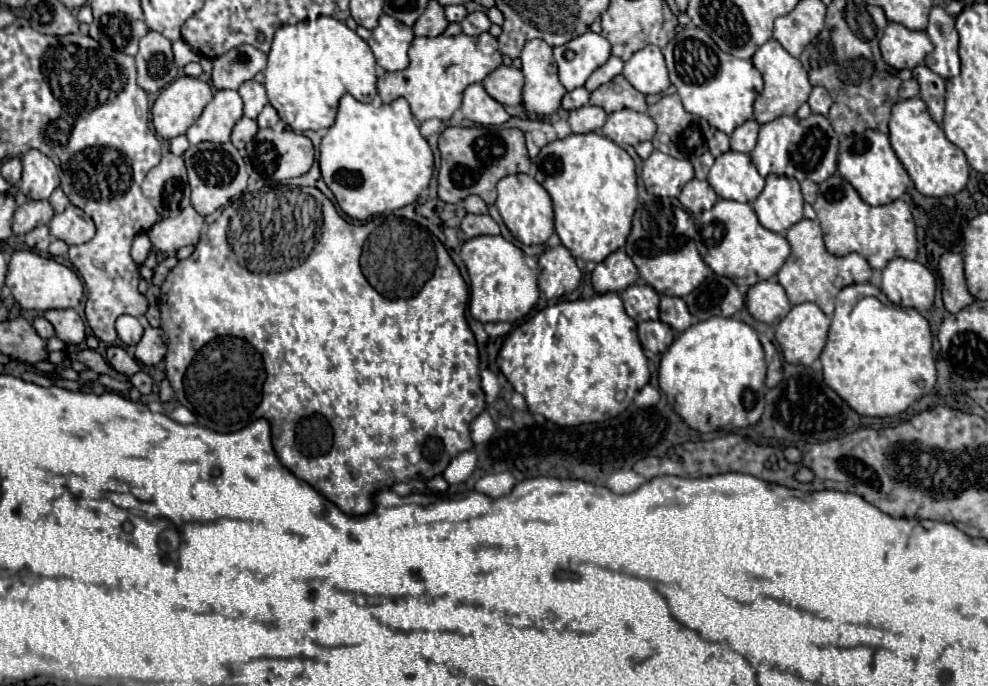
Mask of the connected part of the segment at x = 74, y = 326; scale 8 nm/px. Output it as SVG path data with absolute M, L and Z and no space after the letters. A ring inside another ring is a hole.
M48 310L46 320L54 326L54 334L56 338L60 338L66 344L72 346L80 346L86 340L86 326L82 322L82 318L74 312L74 310Z

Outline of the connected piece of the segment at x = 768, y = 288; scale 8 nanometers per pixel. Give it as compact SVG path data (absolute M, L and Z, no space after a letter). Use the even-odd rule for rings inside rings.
M764 280L750 286L746 294L746 306L756 320L770 326L776 326L792 308L784 288L776 280Z

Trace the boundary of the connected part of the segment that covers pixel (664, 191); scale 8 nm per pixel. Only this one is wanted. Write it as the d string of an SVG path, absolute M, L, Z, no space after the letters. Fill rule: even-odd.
M654 150L642 166L642 180L652 196L672 196L676 198L684 184L694 178L694 168L688 160L672 158L660 150Z

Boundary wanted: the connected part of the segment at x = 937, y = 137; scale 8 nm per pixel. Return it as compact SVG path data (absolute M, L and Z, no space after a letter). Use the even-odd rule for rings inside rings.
M910 98L894 104L890 118L890 144L898 160L910 174L914 186L924 196L954 196L966 186L970 176L970 166L964 158L964 152L952 146L952 142L948 142L940 126L930 118L924 100Z

